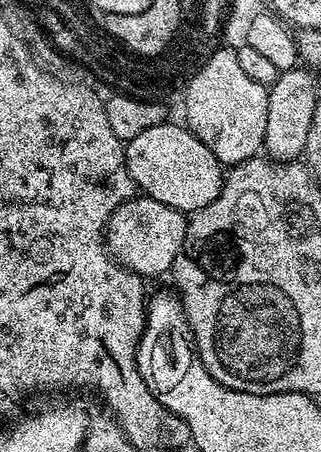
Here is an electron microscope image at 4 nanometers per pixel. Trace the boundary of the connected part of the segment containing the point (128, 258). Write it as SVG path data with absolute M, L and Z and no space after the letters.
M137 194L111 214L109 223L105 225L105 242L109 246L110 256L138 276L150 278L161 276L164 272L166 275L183 246L186 223L186 213L163 206L163 202L155 202L155 198L150 196Z

